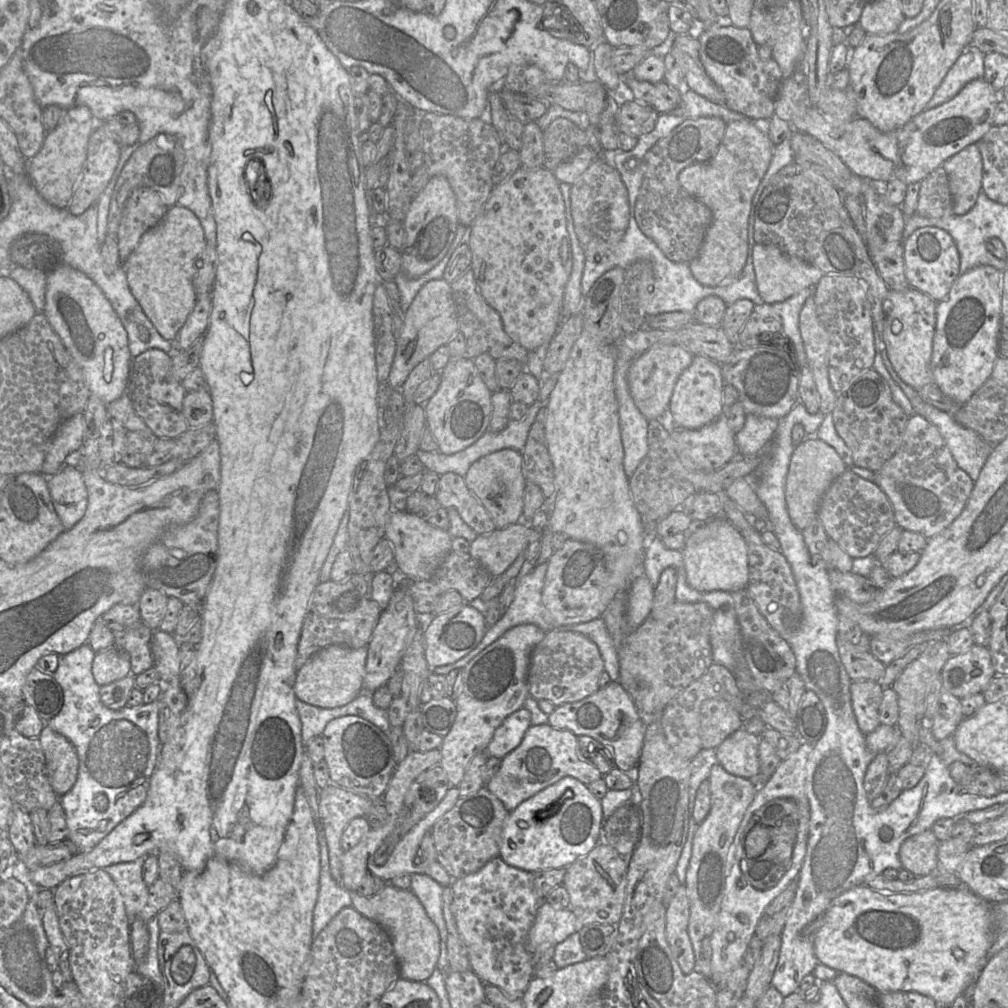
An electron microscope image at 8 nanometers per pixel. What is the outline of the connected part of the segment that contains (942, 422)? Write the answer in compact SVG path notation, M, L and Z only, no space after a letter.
M887 350L881 351L883 362L890 373L892 379L899 385L899 387L903 390L907 398L909 399L913 410L916 414L923 416L927 419L930 423L934 424L939 432L941 433L947 447L949 448L953 458L955 459L957 465L964 470L973 481L978 480L980 471L984 466L988 456L991 453L993 445L986 442L978 433L975 431L965 428L959 423L957 423L953 415L942 411L933 405L923 401L918 392L912 388L911 386L907 385L901 377L897 374L893 365L888 357Z

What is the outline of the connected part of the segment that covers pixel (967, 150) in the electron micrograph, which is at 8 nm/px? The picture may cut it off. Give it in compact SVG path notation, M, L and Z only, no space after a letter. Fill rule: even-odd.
M970 144L942 164L949 179L953 213L964 215L975 205L982 191L983 164L977 144Z

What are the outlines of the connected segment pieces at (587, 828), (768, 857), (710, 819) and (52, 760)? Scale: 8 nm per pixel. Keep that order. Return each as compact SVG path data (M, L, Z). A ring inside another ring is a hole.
M564 777L509 812L501 840L500 858L530 873L567 868L602 841L602 805L578 779Z
M776 798L770 800L752 814L744 829L743 836L746 836L757 824L762 824L770 830L769 844L764 853L754 859L749 858L745 854L740 860L741 873L753 888L760 891L769 890L777 885L788 871L797 835L798 820L798 804L791 798Z
M720 764L712 766L708 781L711 808L694 833L685 881L690 904L688 935L695 955L694 971L707 979L711 975L711 935L717 923L728 875L728 853L744 813L753 801L759 787L753 780L728 773Z
M45 725L39 735L46 761L50 784L56 794L62 796L76 782L79 760L72 743L60 733Z

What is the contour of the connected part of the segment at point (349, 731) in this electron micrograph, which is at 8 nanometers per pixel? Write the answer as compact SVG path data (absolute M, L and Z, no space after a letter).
M354 715L331 720L321 736L330 783L370 799L381 799L397 766L388 736L368 720Z

